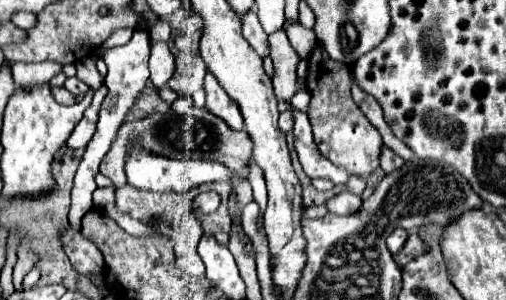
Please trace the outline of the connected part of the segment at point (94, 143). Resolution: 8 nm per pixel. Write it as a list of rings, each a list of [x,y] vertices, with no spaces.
[[[142,28],[134,30],[134,36],[132,36],[132,40],[128,44],[124,44],[120,48],[110,48],[110,50],[104,52],[104,62],[108,66],[108,74],[106,74],[104,84],[108,88],[108,94],[102,100],[102,108],[100,108],[100,114],[98,114],[96,132],[94,132],[92,140],[88,142],[84,154],[82,154],[80,166],[76,170],[76,176],[74,176],[72,206],[70,206],[70,216],[68,216],[70,226],[74,230],[80,230],[82,216],[92,208],[92,192],[98,188],[96,182],[94,182],[94,176],[98,174],[98,166],[100,166],[104,154],[110,150],[112,140],[116,138],[118,128],[122,126],[124,118],[130,114],[136,98],[140,96],[142,88],[146,86],[146,80],[148,80],[148,54],[150,54],[150,36]]]

